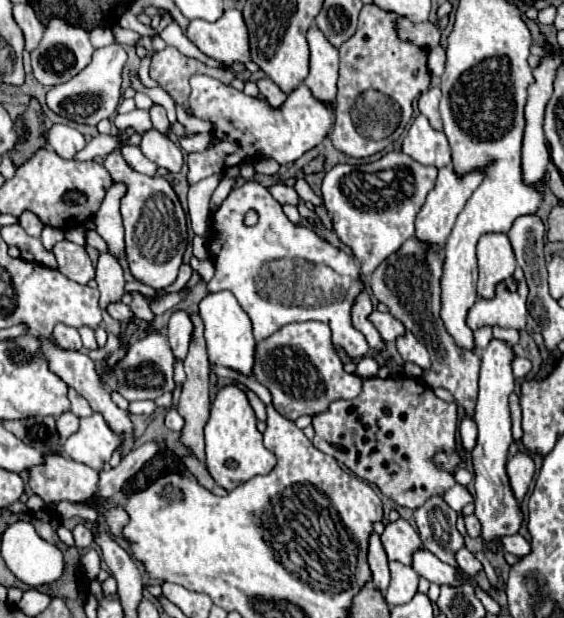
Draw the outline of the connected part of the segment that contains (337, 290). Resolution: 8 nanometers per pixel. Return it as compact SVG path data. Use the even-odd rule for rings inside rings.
M246 181L242 187L230 191L230 195L222 203L222 207L214 213L212 229L214 229L214 239L210 245L212 245L216 275L208 281L208 291L210 293L230 291L238 299L238 303L242 305L242 309L246 311L246 315L252 321L256 341L268 339L272 333L276 333L280 327L284 327L288 323L302 323L302 321L312 319L312 321L324 321L332 327L332 343L336 347L344 347L344 351L350 359L362 359L364 355L368 355L370 347L366 345L366 339L362 337L362 333L352 329L352 321L350 321L352 305L354 305L358 293L364 291L360 265L354 257L346 255L342 249L332 247L328 241L320 239L314 231L310 231L302 225L294 225L284 215L282 205L278 205L278 201L274 201L270 191L256 181ZM248 209L258 211L258 223L254 227L244 225L244 213ZM322 267L328 267L330 271L340 275L342 283L318 283ZM314 271L318 273L318 281L312 279Z

